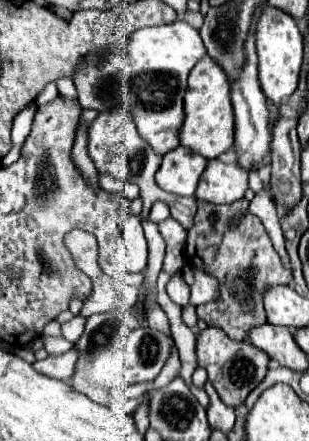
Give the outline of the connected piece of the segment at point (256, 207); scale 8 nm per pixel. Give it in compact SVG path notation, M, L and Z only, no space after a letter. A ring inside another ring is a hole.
M267 186L263 188L261 194L257 194L257 196L251 200L247 212L255 214L255 216L263 222L263 226L267 228L267 234L271 236L271 242L273 242L277 254L281 256L283 264L289 266L289 256L287 256L287 252L285 252L285 238L283 238L283 230L281 230L281 224L279 224L277 206L273 204L273 198L271 198Z

